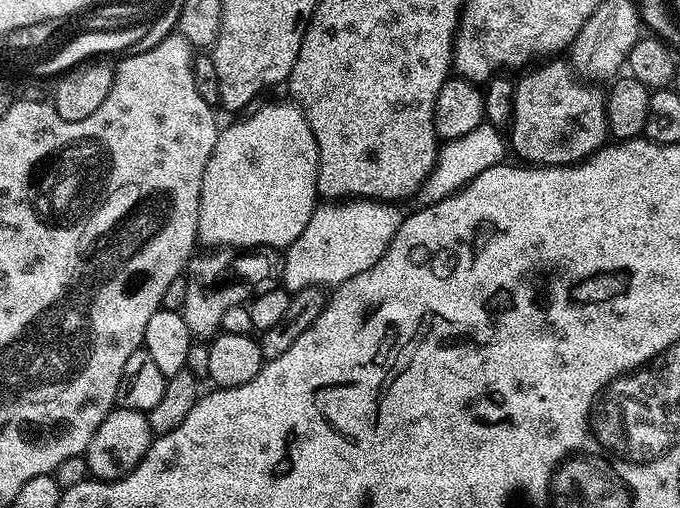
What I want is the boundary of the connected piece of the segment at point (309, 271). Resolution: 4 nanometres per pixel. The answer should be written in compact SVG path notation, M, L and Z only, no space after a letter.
M345 198L339 202L324 202L316 207L306 230L288 245L282 256L282 284L289 292L303 288L331 290L337 284L370 270L390 246L402 219L397 205L382 200Z

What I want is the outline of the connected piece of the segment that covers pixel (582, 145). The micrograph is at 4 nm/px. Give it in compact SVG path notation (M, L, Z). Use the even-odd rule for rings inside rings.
M560 58L549 59L536 67L514 84L511 151L513 148L524 159L521 161L532 166L578 164L605 147L609 139L604 96L577 79L571 67Z

